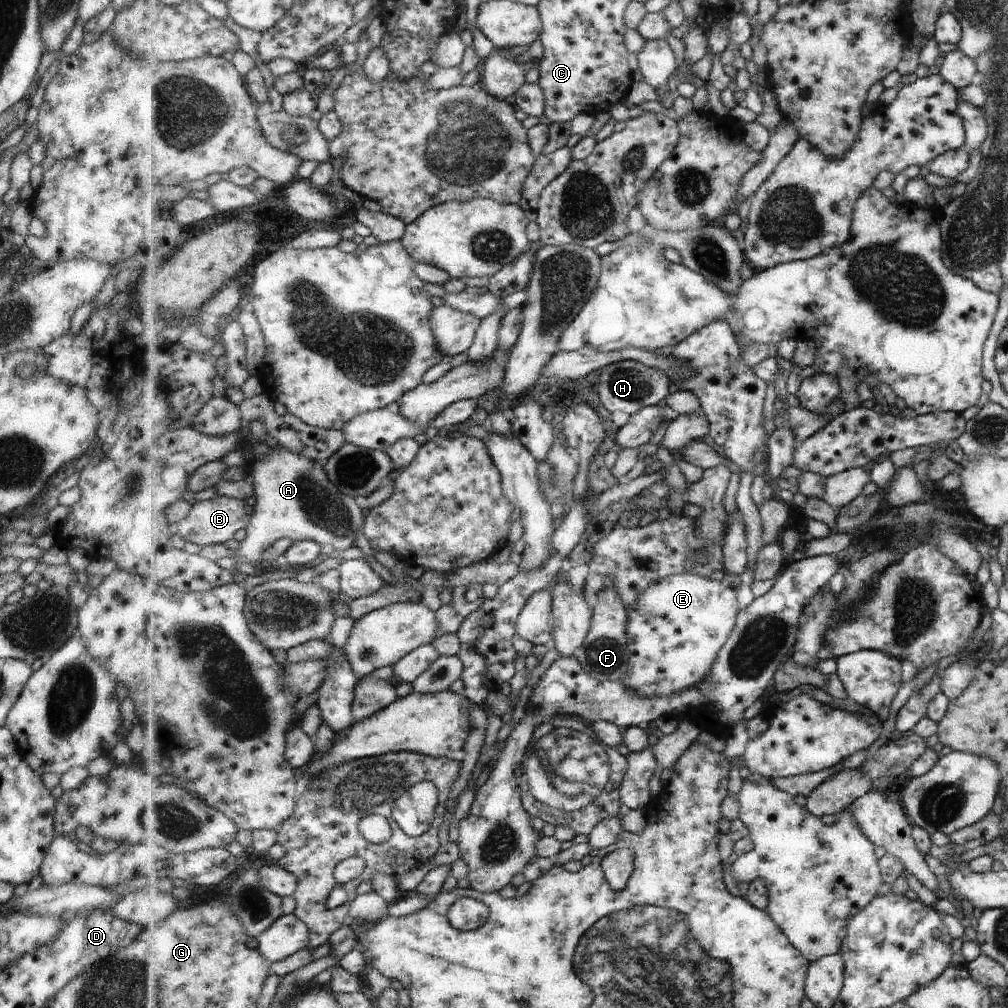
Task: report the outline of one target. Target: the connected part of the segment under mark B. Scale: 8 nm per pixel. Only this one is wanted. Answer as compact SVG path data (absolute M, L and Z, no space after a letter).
M216 495L209 500L197 502L191 508L189 516L174 527L175 531L183 536L193 549L200 549L208 545L223 545L224 542L233 540L239 530L248 529L251 516L245 512L243 503L243 500Z

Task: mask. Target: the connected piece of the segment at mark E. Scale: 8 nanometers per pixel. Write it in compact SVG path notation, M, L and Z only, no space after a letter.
M686 572L655 582L645 592L641 592L637 604L628 614L627 636L629 636L631 668L627 676L622 679L623 684L649 698L673 696L687 688L697 686L711 672L709 668L713 668L717 654L725 647L729 636L736 629L737 618L742 610L737 600L737 591L724 586L721 581L713 581Z

